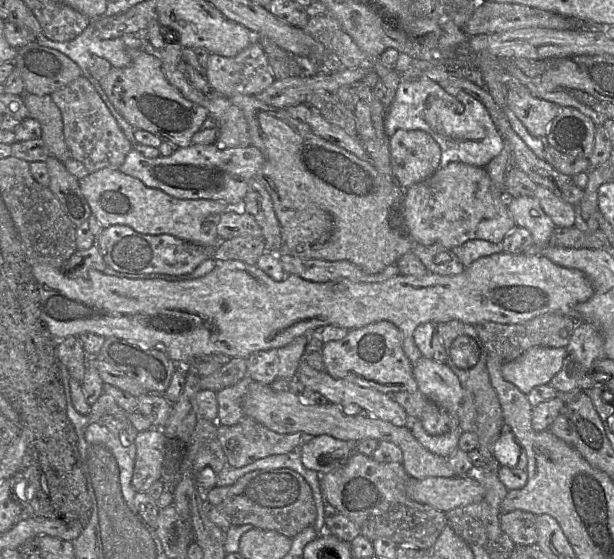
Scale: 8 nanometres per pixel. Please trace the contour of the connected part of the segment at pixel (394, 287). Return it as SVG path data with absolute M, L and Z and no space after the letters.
M504 252L479 258L459 275L443 276L429 272L423 276L398 274L381 283L353 282L347 278L338 278L327 282L312 282L292 274L287 274L285 279L282 281L275 281L264 271L262 271L257 265L249 265L239 260L217 261L217 264L213 270L211 270L203 277L178 281L167 281L164 279L122 278L106 275L105 273L94 269L87 271L83 277L71 278L66 275L62 269L55 268L48 264L34 264L31 266L31 268L32 273L38 283L40 317L54 338L61 340L68 336L79 337L79 335L84 332L95 333L106 338L117 337L138 343L143 347L163 349L168 357L176 363L177 368L187 366L191 358L200 354L212 355L214 353L223 353L231 358L242 357L247 359L251 354L257 351L284 347L290 344L296 338L301 337L307 334L309 331L321 326L335 325L350 331L383 320L390 321L397 326L401 334L402 349L408 357L412 366L414 366L416 362L423 356L414 342L413 335L415 329L423 323L432 322L437 324L451 320L458 320L473 326L481 322L518 324L547 313L561 313L564 315L570 315L574 316L578 321L581 321L575 315L575 308L578 304L589 300L594 294L594 288L591 281L583 272L579 270L557 265L543 255L524 255Z

